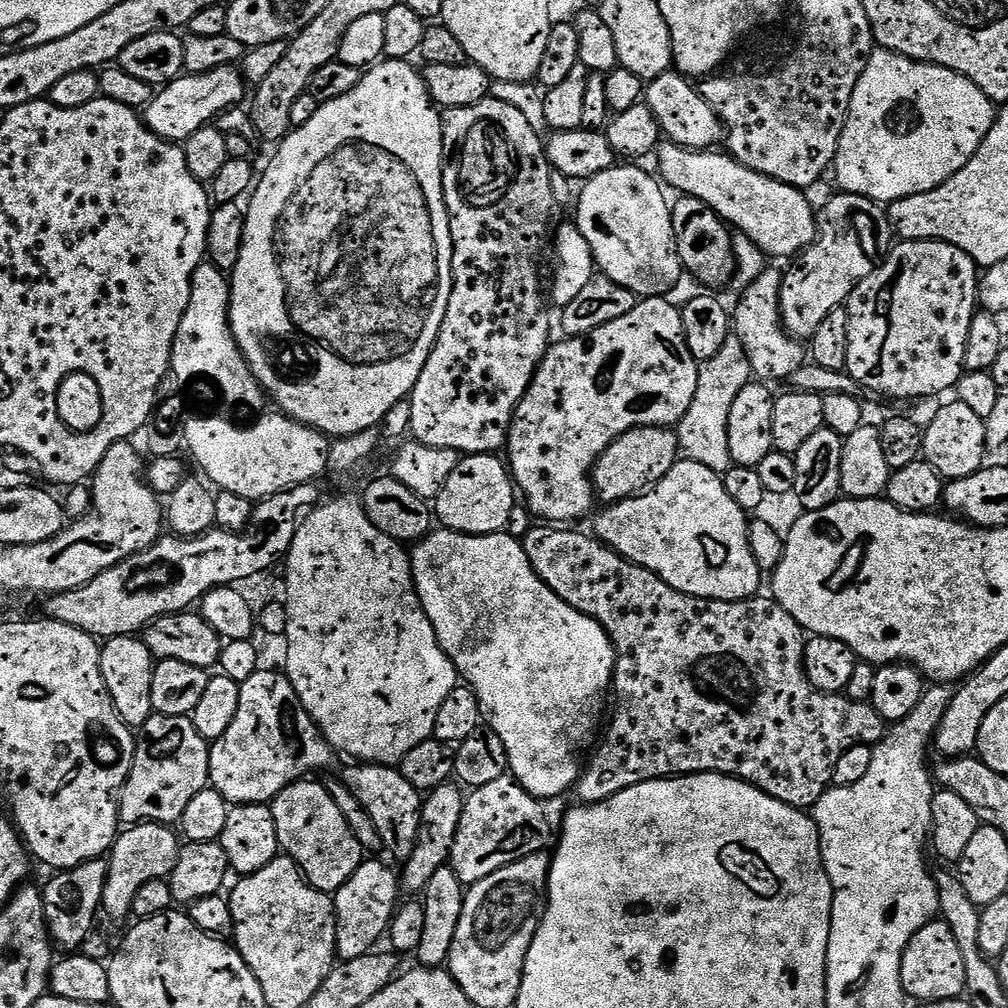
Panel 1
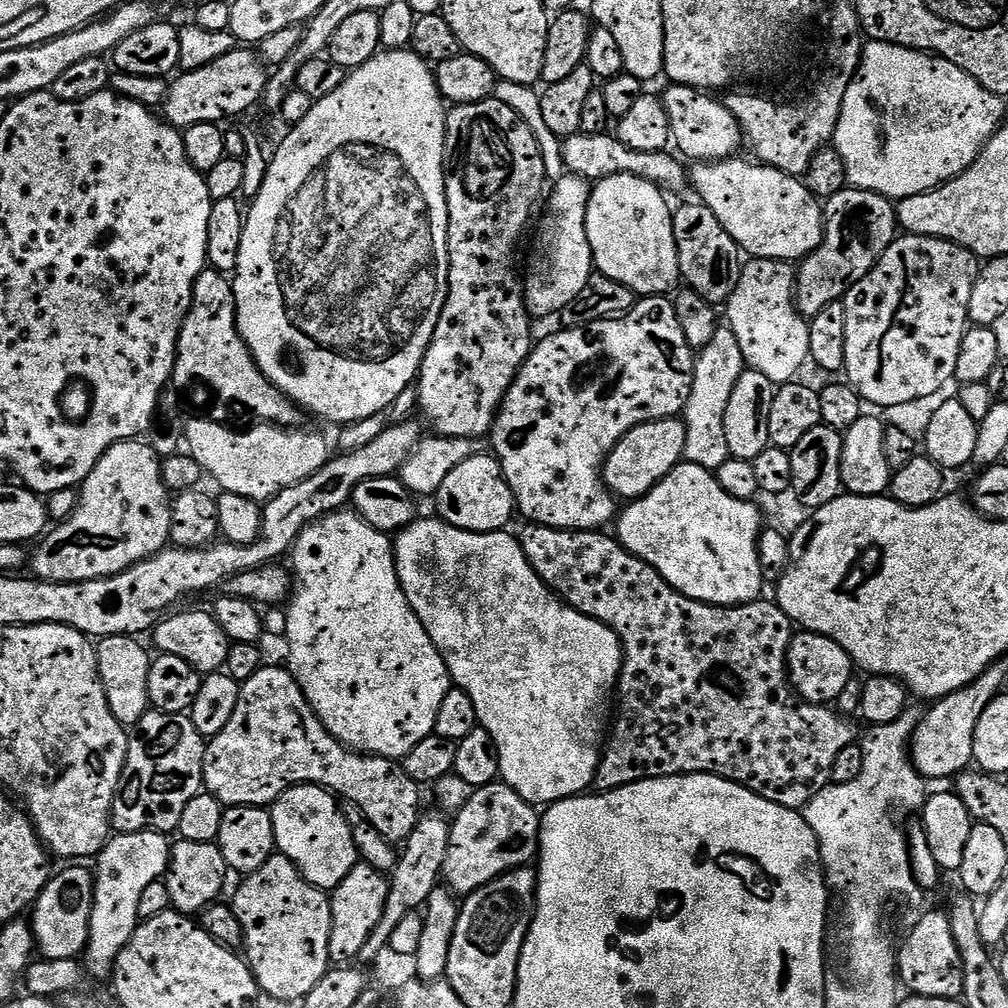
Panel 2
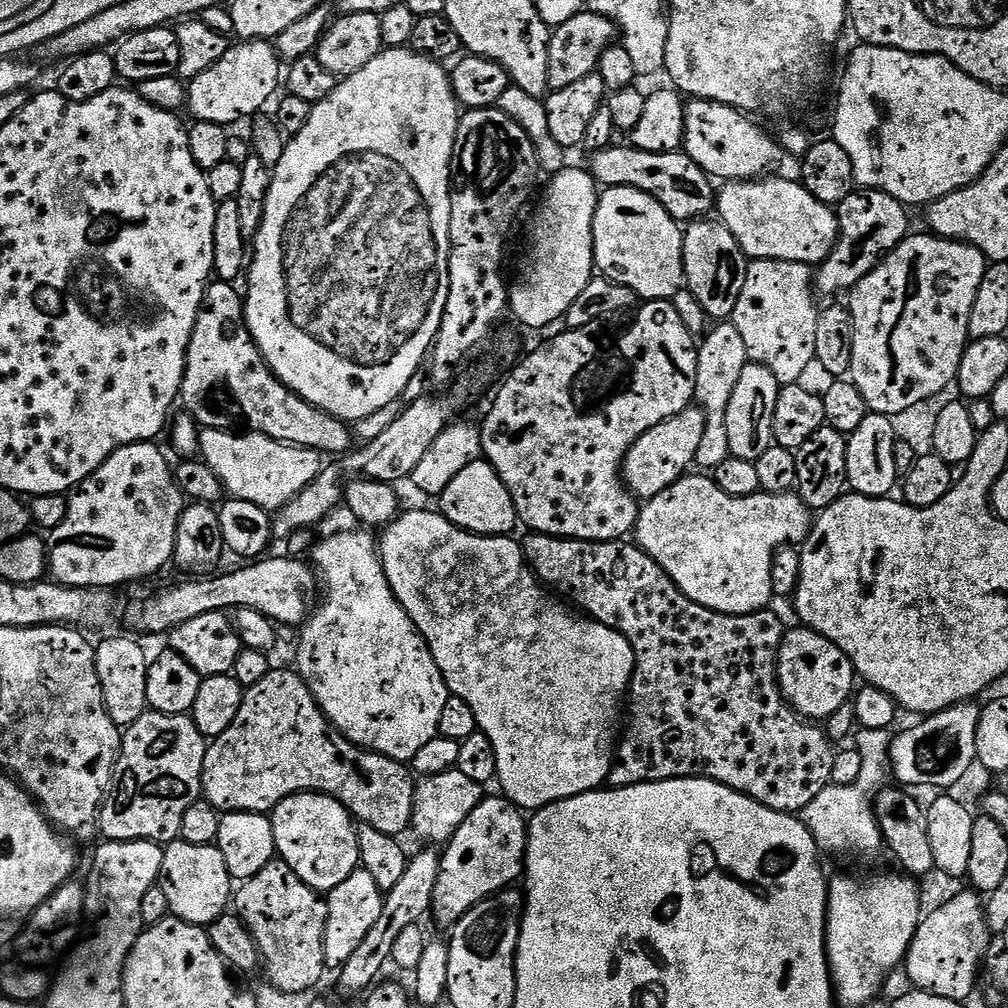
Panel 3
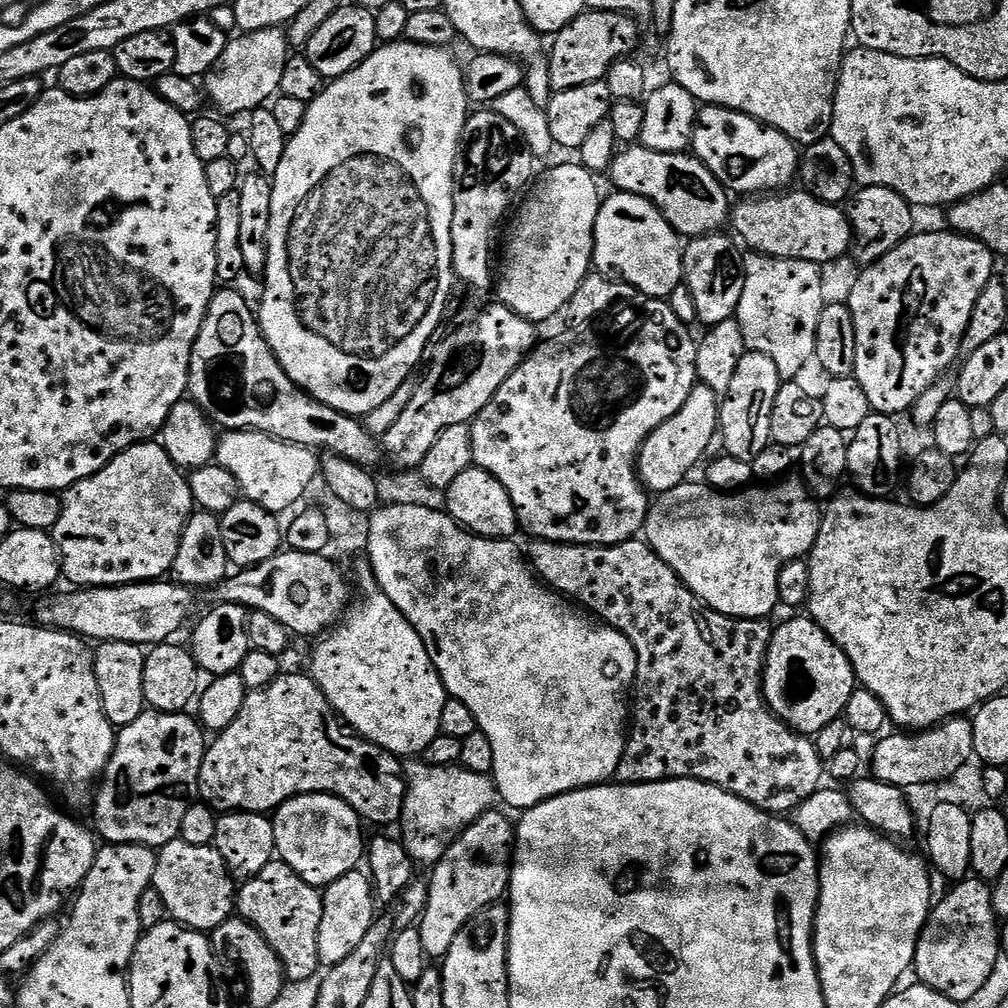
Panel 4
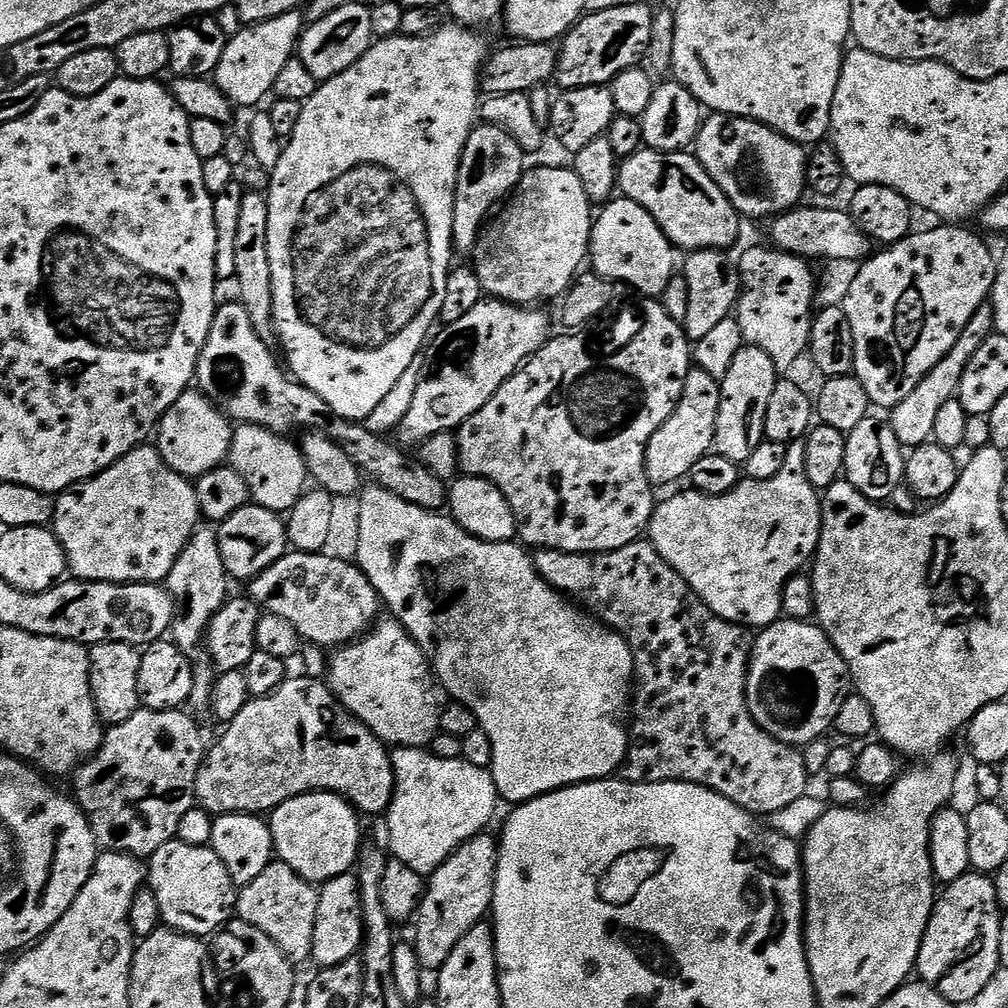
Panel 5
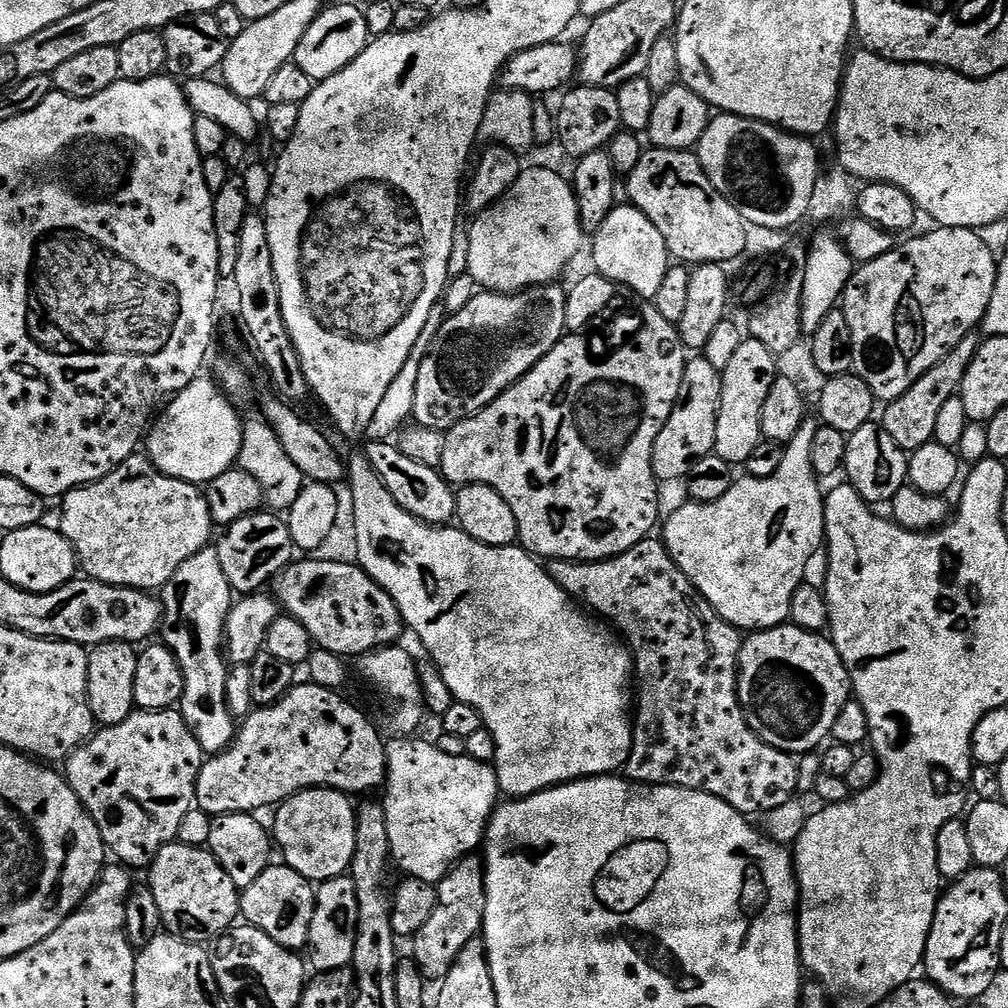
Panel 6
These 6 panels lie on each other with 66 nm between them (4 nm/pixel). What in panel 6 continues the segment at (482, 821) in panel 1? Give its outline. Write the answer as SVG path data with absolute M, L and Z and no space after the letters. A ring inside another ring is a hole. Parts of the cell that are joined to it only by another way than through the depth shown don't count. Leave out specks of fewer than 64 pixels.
M471 854L457 861L446 876L436 885L434 912L427 919L426 926L422 926L422 930L418 930L418 934L411 937L412 952L410 952L410 956L411 959L415 960L418 970L424 975L425 981L432 982L433 980L433 982L439 982L444 980L446 974L450 974L450 966L454 966L458 954L462 954L462 950L466 950L468 943L481 935L483 927L484 862L479 855Z

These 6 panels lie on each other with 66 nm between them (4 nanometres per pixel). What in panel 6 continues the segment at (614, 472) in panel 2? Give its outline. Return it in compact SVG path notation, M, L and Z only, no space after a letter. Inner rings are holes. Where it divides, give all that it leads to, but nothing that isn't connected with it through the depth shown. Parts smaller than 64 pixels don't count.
M703 355L697 360L689 359L684 366L680 396L676 399L670 418L662 426L658 438L654 442L652 465L657 481L683 481L690 470L702 458L713 455L716 447L716 427L718 426L718 410L722 402L722 372L715 369Z

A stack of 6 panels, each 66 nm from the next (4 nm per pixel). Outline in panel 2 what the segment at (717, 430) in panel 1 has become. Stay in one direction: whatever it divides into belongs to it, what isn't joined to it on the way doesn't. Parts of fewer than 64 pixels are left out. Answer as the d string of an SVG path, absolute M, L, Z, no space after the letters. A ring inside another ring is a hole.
M721 325L714 337L699 351L695 374L692 379L690 398L684 411L687 426L685 461L715 472L730 459L726 441L725 414L738 378L746 371L740 343L728 325Z

